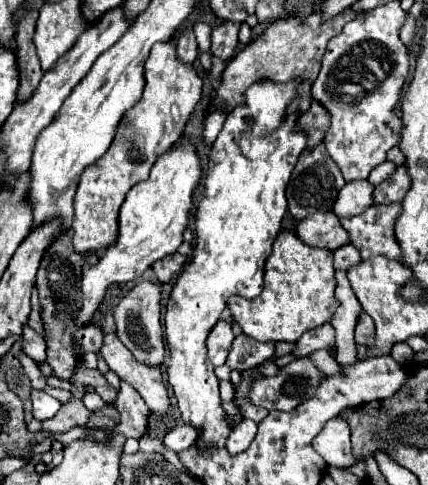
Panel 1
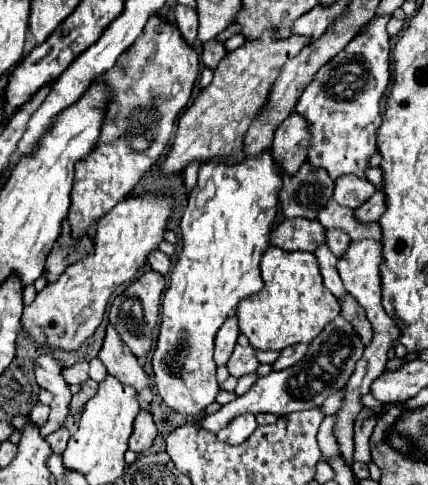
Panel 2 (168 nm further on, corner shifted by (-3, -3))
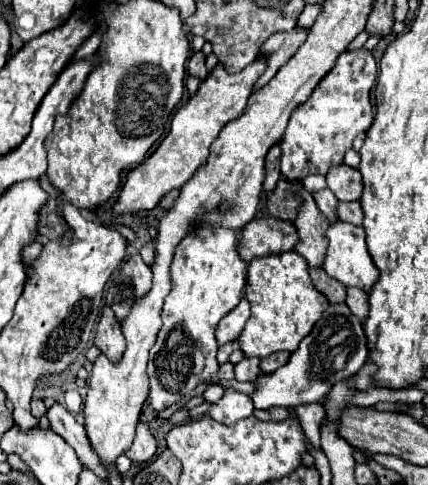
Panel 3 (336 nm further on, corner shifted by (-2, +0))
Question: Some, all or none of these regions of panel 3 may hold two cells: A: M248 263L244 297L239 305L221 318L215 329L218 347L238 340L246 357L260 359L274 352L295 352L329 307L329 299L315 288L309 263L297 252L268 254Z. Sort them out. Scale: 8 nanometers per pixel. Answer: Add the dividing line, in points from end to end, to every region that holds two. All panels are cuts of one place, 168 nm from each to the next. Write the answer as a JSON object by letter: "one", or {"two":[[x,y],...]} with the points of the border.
{"A":{"two":[[244,296],[249,304],[250,315],[244,323],[238,339]]}}

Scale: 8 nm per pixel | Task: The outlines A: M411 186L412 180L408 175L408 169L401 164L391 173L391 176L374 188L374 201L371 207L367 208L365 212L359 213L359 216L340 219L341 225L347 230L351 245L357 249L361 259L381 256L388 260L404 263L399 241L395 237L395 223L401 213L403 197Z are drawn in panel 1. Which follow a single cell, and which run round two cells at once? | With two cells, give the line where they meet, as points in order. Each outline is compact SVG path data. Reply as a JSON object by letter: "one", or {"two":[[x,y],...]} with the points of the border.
{"A":{"two":[[401,202],[387,203],[373,203]]}}

